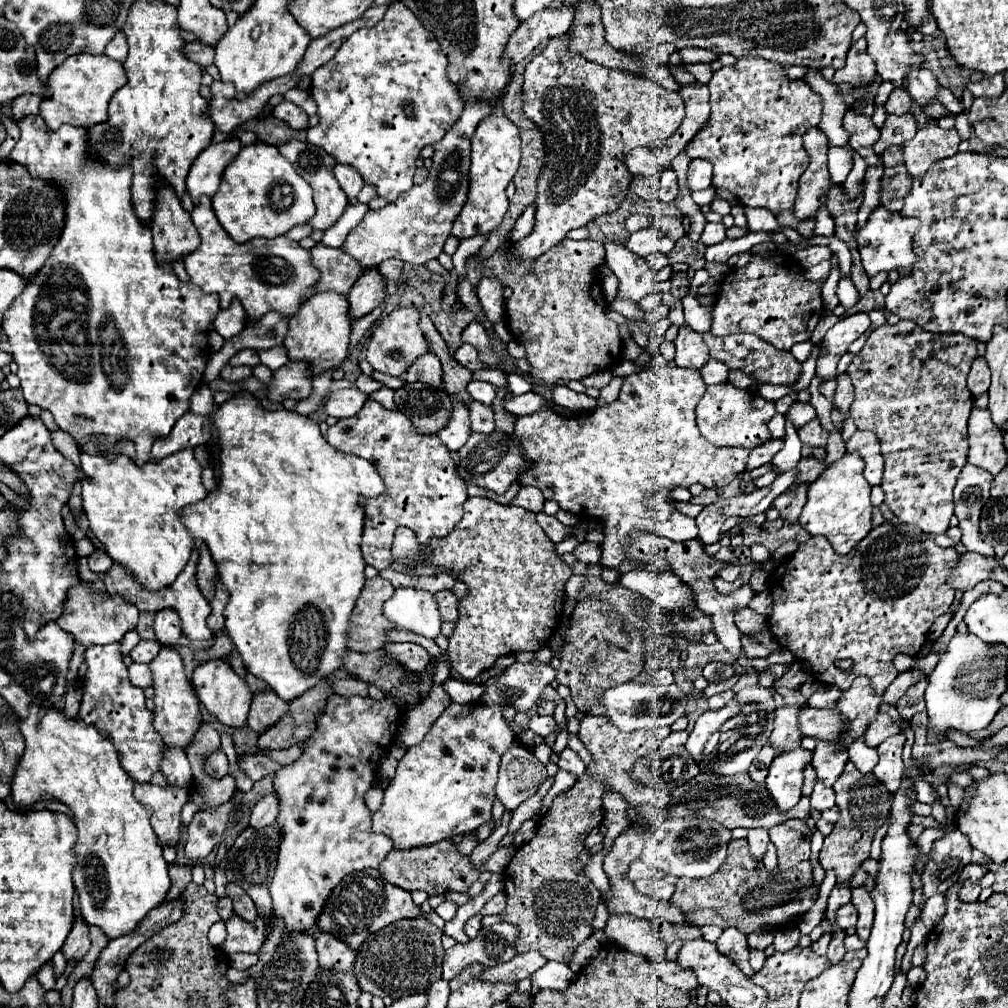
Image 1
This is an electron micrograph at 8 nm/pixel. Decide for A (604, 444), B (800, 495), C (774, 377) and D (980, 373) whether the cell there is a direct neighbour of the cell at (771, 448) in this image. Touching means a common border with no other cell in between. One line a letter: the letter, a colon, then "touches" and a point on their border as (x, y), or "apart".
A: touches (747, 460)
B: apart
C: apart
D: apart

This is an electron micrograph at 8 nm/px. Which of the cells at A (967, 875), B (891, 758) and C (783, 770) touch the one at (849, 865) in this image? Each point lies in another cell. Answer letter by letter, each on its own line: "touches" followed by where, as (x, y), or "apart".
A: apart
B: touches (882, 782)
C: apart

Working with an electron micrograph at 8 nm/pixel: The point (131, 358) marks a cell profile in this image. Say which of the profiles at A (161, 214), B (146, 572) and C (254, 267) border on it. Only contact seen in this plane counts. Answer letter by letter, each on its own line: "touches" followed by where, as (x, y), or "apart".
A: touches (154, 250)
B: touches (109, 459)
C: touches (207, 293)

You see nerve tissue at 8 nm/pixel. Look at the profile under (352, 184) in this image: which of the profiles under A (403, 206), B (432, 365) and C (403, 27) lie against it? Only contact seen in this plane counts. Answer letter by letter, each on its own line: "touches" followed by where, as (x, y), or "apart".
A: apart
B: apart
C: touches (355, 168)

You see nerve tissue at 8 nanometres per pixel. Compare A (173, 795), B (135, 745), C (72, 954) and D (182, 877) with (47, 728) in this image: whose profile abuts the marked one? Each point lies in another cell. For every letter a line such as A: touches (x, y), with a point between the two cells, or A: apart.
A: touches (150, 816)
B: touches (112, 745)
C: touches (85, 922)
D: touches (170, 883)

